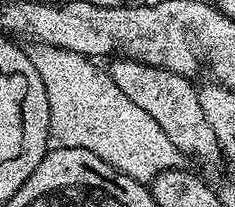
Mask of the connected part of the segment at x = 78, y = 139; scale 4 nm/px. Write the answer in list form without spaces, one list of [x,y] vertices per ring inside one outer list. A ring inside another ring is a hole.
[[[36,40],[28,45],[23,53],[27,61],[35,64],[45,85],[49,132],[57,146],[95,152],[95,156],[111,164],[111,168],[146,184],[152,183],[164,170],[175,170],[182,165],[183,155],[171,140],[167,140],[167,132],[163,132],[139,104],[123,94],[112,73],[105,71],[104,74],[94,59],[67,48]]]

